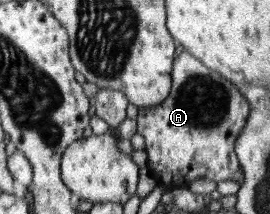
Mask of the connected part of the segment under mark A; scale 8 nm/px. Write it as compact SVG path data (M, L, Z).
M188 51L175 55L171 91L159 105L139 108L137 132L144 136L147 162L156 182L186 188L196 178L214 182L243 181L235 140L249 117L246 97L219 72L208 68Z

